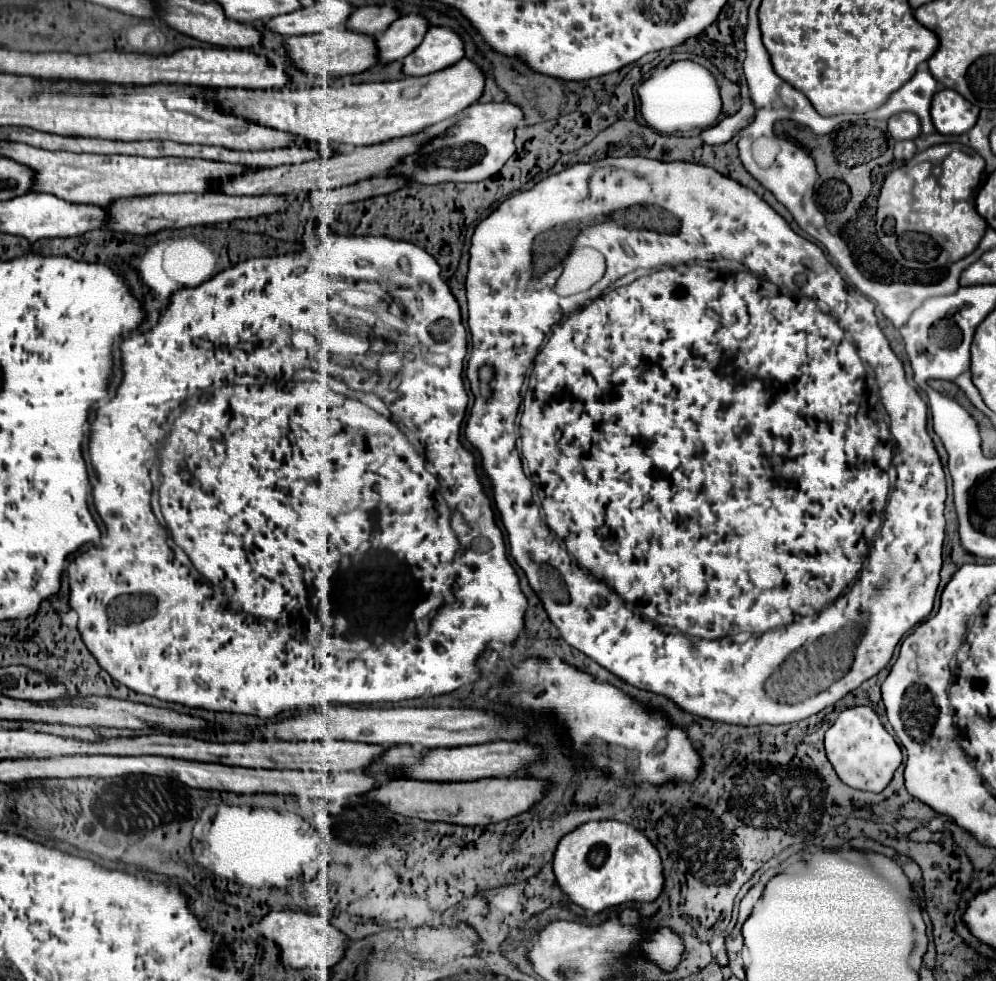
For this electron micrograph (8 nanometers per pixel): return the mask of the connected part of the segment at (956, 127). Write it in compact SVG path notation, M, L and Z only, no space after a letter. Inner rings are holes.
M940 89L934 93L932 105L930 105L930 115L932 115L932 123L936 127L938 133L942 135L960 135L966 133L970 127L974 127L974 119L978 119L978 107L968 103L966 99L962 99L960 93L952 91L952 89Z

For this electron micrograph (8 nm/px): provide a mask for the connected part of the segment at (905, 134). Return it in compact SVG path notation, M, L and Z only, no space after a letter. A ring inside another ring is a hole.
M898 113L894 117L888 119L888 133L896 139L914 139L916 135L920 135L920 123L916 115L910 113Z

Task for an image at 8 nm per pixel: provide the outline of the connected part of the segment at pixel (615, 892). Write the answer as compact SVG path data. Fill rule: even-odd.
M588 821L566 833L554 853L554 873L570 901L586 911L606 911L624 903L654 901L662 893L662 861L656 847L628 823Z

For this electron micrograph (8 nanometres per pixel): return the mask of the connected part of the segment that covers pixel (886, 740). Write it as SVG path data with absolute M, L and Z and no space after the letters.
M850 707L838 715L834 725L826 731L826 753L834 771L846 785L872 793L882 791L902 763L898 743L870 707Z

